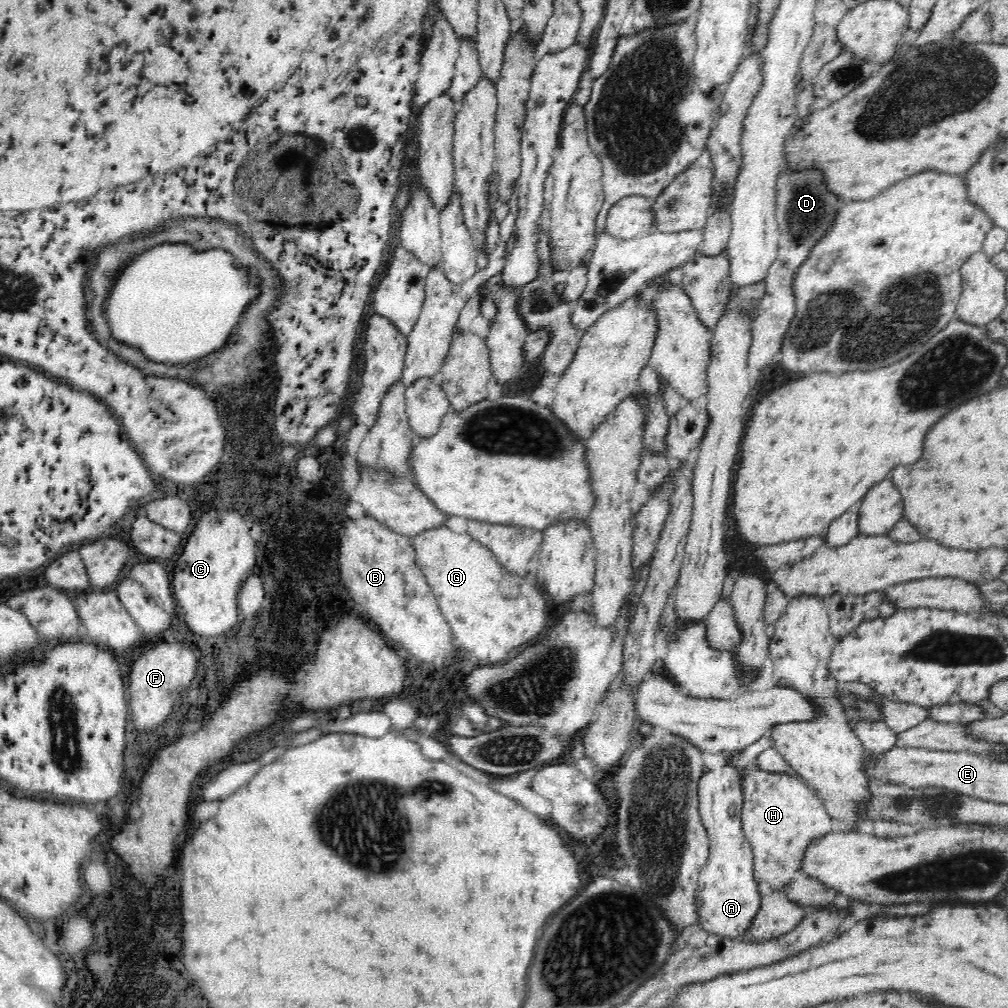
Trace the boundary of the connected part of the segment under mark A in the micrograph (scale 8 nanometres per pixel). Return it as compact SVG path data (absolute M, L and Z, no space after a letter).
M722 752L722 754L727 757L726 765L720 770L706 769L707 772L704 772L704 774L702 774L702 778L698 780L698 811L700 811L700 817L702 817L702 825L706 827L706 833L708 833L710 848L706 864L704 864L704 866L700 869L699 879L697 882L698 890L696 892L697 913L699 916L701 927L708 933L714 933L720 935L721 937L730 937L733 939L738 939L740 936L744 935L744 932L746 932L746 930L750 928L752 920L754 920L754 917L756 916L756 914L758 914L758 910L760 910L761 908L758 883L756 883L756 879L754 879L753 854L751 851L750 843L746 840L741 827L741 810L743 807L743 790L741 785L742 773L738 773L737 770L730 766L730 760L733 756L736 755L736 753L738 752Z

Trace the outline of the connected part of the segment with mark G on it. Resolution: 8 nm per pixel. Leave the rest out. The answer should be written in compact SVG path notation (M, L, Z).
M444 525L424 530L411 537L411 541L416 551L416 563L424 573L426 582L438 601L440 611L452 626L456 642L464 646L468 652L472 652L476 658L492 664L506 662L518 652L518 648L522 650L524 646L536 642L542 634L550 630L553 624L550 624L552 620L548 614L546 600L534 588L534 583L530 584L530 581L502 566L488 547L474 540L467 532L459 534Z

